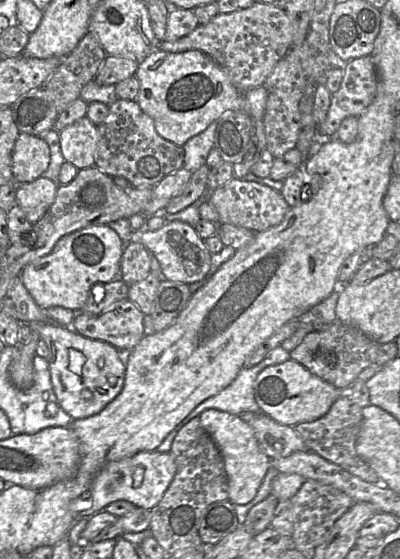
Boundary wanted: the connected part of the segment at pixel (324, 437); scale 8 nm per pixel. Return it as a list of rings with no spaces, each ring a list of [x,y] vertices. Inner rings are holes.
[[[342,396],[333,403],[330,410],[323,417],[312,422],[298,424],[294,428],[304,440],[309,451],[316,452],[322,458],[340,466],[366,482],[380,484],[379,476],[358,456],[355,450],[356,440],[363,418],[362,410],[363,408],[350,397]]]

